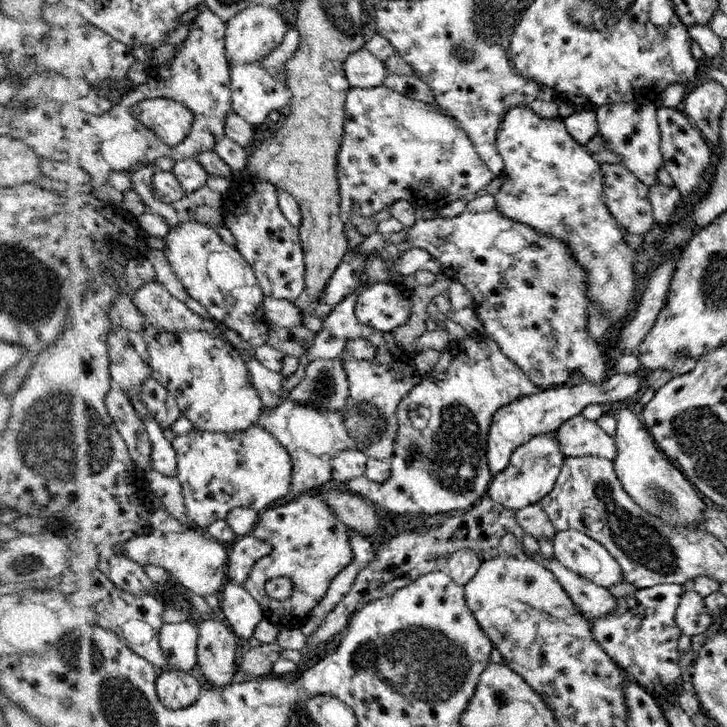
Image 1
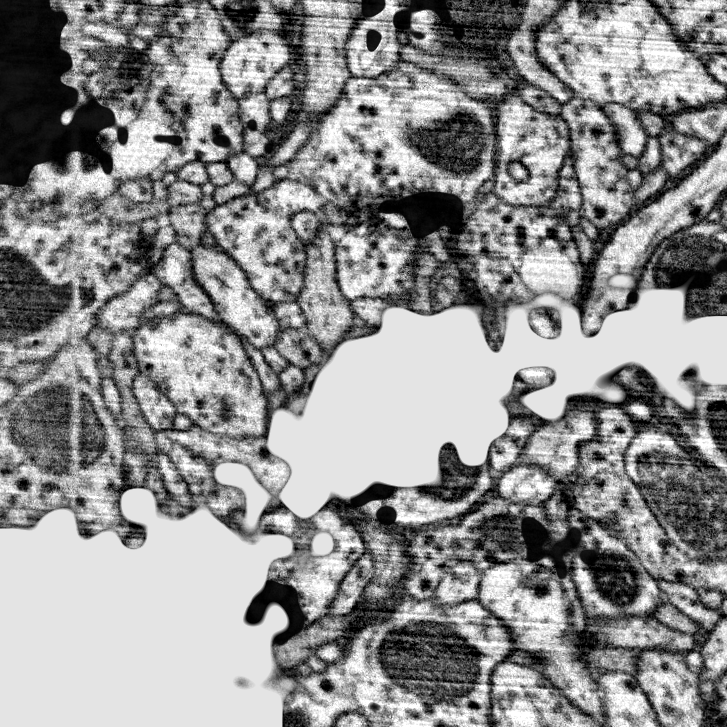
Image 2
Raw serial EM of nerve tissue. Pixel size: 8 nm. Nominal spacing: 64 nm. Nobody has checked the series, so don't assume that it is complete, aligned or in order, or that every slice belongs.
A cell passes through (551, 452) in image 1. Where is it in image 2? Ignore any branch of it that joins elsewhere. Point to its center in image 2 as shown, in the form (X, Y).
(524, 485)

